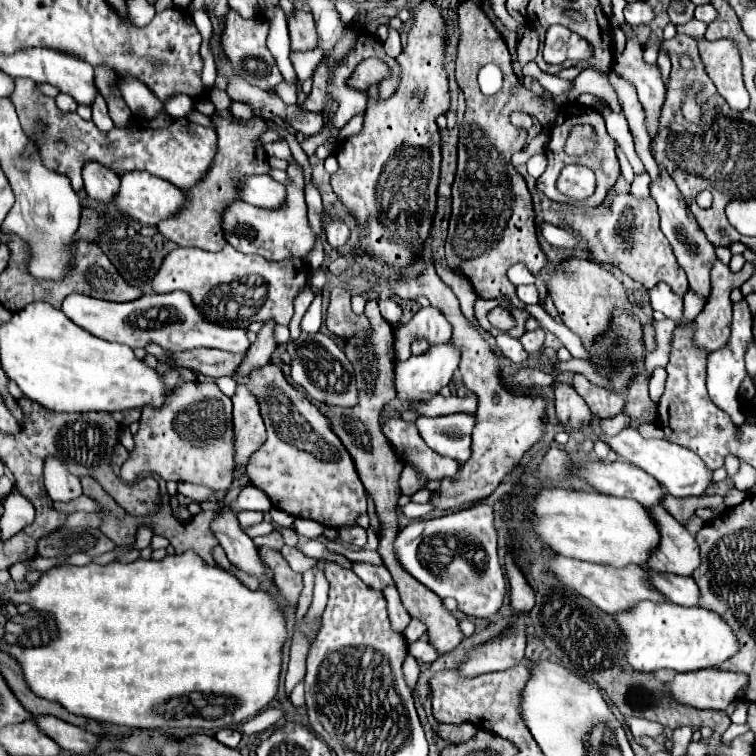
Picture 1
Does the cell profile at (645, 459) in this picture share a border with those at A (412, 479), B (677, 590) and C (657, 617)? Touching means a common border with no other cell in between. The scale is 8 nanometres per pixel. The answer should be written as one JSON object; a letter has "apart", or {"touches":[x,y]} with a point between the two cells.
{"A":"apart","B":"apart","C":"apart"}

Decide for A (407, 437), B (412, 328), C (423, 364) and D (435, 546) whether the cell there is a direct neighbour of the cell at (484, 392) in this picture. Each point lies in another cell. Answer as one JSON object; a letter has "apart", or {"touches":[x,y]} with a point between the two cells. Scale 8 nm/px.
{"A":{"touches":[453,476]},"B":{"touches":[446,320]},"C":{"touches":[459,353]},"D":{"touches":[464,507]}}

